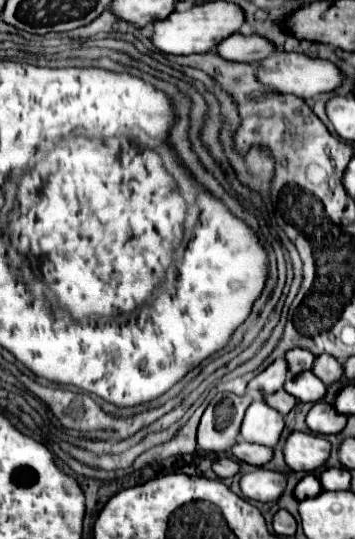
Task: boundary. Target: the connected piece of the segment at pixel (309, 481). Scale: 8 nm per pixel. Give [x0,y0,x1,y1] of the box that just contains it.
[295,473,323,501]

